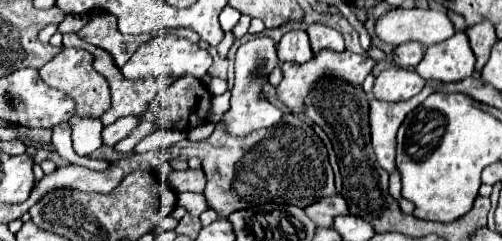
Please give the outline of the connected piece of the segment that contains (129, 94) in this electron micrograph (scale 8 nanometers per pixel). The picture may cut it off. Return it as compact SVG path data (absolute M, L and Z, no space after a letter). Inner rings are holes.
M64 34L62 44L66 48L82 48L82 50L88 50L90 54L94 54L94 68L108 80L110 90L112 90L112 106L108 108L108 112L104 112L104 116L100 116L104 126L108 126L124 116L142 114L148 108L150 100L156 96L156 92L158 92L156 80L134 80L134 82L126 80L120 72L120 68L114 64L112 56L108 56L108 52L104 52L92 44L86 44L76 34Z

